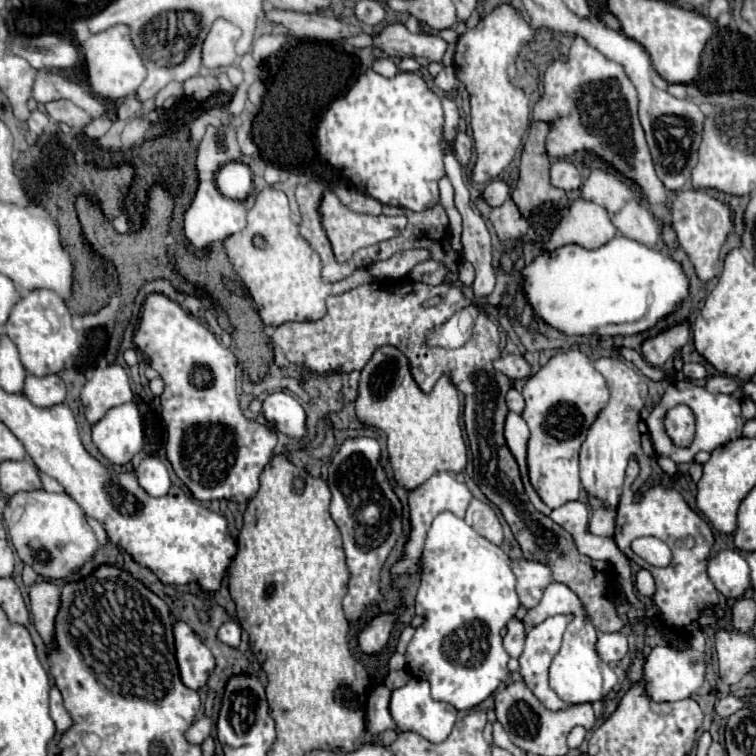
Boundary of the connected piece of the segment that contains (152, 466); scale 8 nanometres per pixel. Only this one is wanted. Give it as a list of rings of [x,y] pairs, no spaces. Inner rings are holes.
[[[146,456],[140,462],[136,474],[138,474],[138,480],[140,480],[142,488],[150,496],[164,496],[172,486],[170,474],[168,474],[164,462],[160,458],[156,458],[156,456]]]

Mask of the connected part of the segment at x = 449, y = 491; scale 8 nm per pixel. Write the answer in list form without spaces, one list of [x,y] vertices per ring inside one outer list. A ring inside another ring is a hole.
[[[436,472],[436,474],[434,474],[432,478],[428,478],[422,486],[418,486],[416,490],[412,490],[412,492],[410,492],[410,498],[408,498],[408,502],[410,502],[410,522],[412,522],[410,542],[406,544],[406,556],[404,556],[404,560],[400,560],[400,562],[392,568],[392,572],[394,572],[394,574],[410,574],[410,572],[416,572],[416,570],[418,570],[418,564],[416,564],[416,562],[420,560],[422,546],[424,546],[424,538],[426,538],[426,532],[428,532],[432,520],[434,520],[440,512],[444,512],[444,510],[450,510],[450,512],[454,512],[456,516],[464,516],[466,506],[470,504],[470,500],[472,500],[472,494],[470,494],[470,490],[466,488],[466,484],[458,482],[458,480],[456,480],[452,474],[448,474],[448,472]]]

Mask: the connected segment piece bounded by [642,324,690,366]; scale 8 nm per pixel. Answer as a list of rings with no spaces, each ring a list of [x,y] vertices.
[[[678,324],[658,334],[656,338],[646,340],[642,344],[642,356],[652,366],[664,366],[664,362],[672,358],[672,354],[676,354],[688,342],[688,338],[690,338],[688,324]]]

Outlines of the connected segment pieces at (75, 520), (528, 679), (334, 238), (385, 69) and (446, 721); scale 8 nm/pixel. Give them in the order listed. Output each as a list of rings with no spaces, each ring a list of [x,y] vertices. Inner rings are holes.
[[[46,490],[18,492],[18,496],[12,496],[6,504],[4,522],[22,564],[30,566],[48,582],[66,580],[78,574],[80,568],[94,558],[100,546],[80,504],[68,494],[50,494]]]
[[[552,616],[534,626],[526,634],[524,652],[520,656],[520,674],[528,688],[542,704],[560,704],[560,710],[566,704],[548,686],[548,666],[560,649],[566,624],[568,616]]]
[[[326,192],[322,200],[322,224],[326,228],[326,234],[332,242],[332,250],[338,262],[348,260],[356,250],[372,244],[380,244],[382,240],[390,240],[398,236],[406,228],[406,216],[372,216],[372,214],[360,214],[350,210],[346,204],[340,202],[340,198],[334,192]]]
[[[390,58],[376,60],[374,66],[372,66],[372,70],[378,72],[378,74],[382,74],[382,76],[386,76],[386,78],[394,78],[398,74],[398,68],[396,68],[396,64]]]
[[[410,680],[406,686],[392,690],[392,700],[390,700],[390,712],[398,724],[400,732],[412,730],[418,732],[420,736],[424,736],[430,742],[442,742],[448,738],[448,734],[452,732],[452,726],[456,722],[456,708],[448,702],[440,702],[434,700],[430,696],[430,684],[426,680]]]

